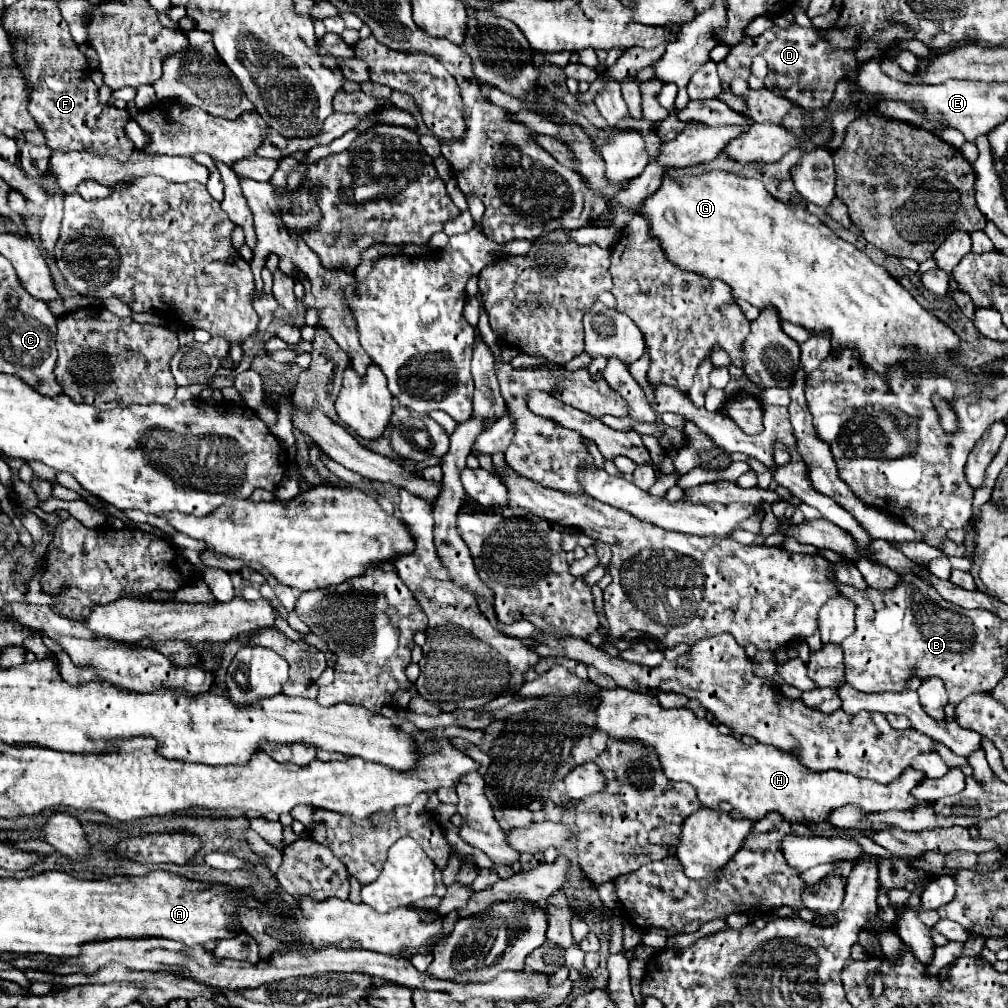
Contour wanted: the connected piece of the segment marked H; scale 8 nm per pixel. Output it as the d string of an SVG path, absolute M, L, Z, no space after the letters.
M553 665L545 675L539 675L533 681L523 683L521 691L515 693L515 697L511 693L505 693L497 699L493 699L493 703L489 703L485 709L501 709L505 707L509 701L521 699L521 697L563 697L569 693L579 693L579 695L601 695L601 705L595 710L596 725L595 729L605 731L613 737L635 737L639 741L643 741L645 745L655 747L655 751L659 753L663 771L669 779L673 781L685 781L691 783L697 789L699 801L701 805L709 807L709 809L719 809L721 803L731 803L733 805L733 817L735 819L749 819L749 821L757 821L763 819L765 813L769 811L777 811L781 813L785 819L789 821L807 821L807 823L825 823L829 821L829 815L835 809L853 805L865 813L877 813L877 811L891 811L891 809L913 809L917 805L929 805L929 801L919 801L911 795L911 789L917 787L917 783L921 783L921 771L909 769L905 771L905 775L901 775L901 779L883 785L883 783L873 783L869 779L861 779L855 775L849 775L845 771L837 771L837 769L829 769L829 771L811 771L805 765L801 765L795 757L793 751L781 751L773 745L765 745L765 743L755 743L755 745L745 745L741 739L735 739L733 735L723 735L719 733L717 725L709 723L707 719L699 719L693 711L689 709L663 709L657 701L655 695L645 695L645 693L635 693L635 691L627 691L627 689L613 689L613 691L605 691L599 689L597 685L593 685L591 681L583 683L577 675L573 675L571 671L567 671L563 665Z

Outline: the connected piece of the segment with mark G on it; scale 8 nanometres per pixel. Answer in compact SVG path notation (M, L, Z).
M707 171L703 175L683 175L677 179L665 175L661 187L649 195L635 213L649 221L651 235L661 243L673 265L707 279L725 281L735 299L745 299L759 309L775 305L783 321L797 323L813 333L825 329L831 331L833 351L855 347L861 353L861 363L871 365L875 371L893 367L907 357L921 355L923 359L933 361L939 373L949 373L957 381L957 397L981 391L983 385L969 383L967 369L951 361L951 349L957 347L959 339L949 327L939 323L929 311L921 309L909 291L905 291L905 287L881 265L873 263L863 251L837 237L805 207L787 205L775 199L759 179L747 179L727 171Z

